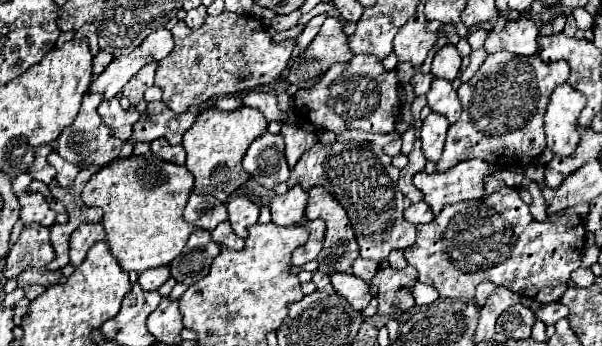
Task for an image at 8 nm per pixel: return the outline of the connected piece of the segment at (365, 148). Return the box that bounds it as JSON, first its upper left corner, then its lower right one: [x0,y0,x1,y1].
[287,142,415,264]

